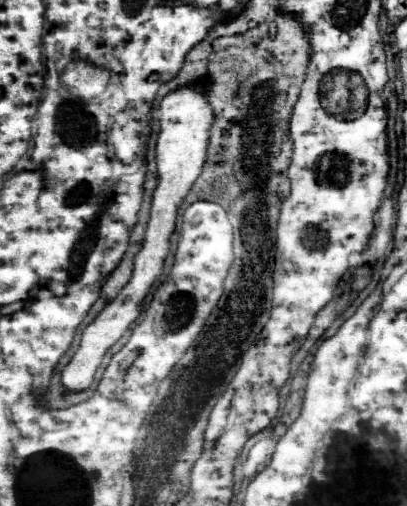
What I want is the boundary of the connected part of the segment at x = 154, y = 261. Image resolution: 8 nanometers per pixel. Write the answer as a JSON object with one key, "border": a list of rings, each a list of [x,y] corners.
{"border":[[[203,77],[195,85],[183,85],[173,91],[169,91],[159,105],[161,111],[161,133],[157,139],[157,171],[159,171],[159,183],[153,193],[153,205],[151,205],[151,219],[147,223],[147,233],[141,251],[135,257],[133,277],[131,281],[119,291],[113,303],[109,303],[91,325],[83,331],[81,343],[73,359],[67,363],[67,367],[61,373],[61,385],[69,393],[79,393],[91,387],[93,375],[107,353],[109,347],[113,347],[119,337],[129,329],[129,325],[139,317],[139,309],[143,299],[147,297],[151,285],[163,271],[165,257],[169,253],[169,237],[175,231],[175,219],[179,205],[183,203],[185,195],[189,193],[191,185],[201,175],[203,163],[207,161],[207,149],[209,149],[209,129],[215,123],[215,113],[209,105],[209,91],[211,91],[211,79]]]}

